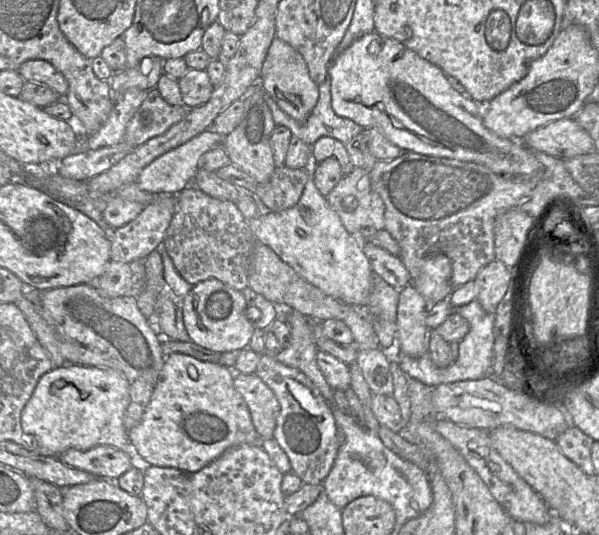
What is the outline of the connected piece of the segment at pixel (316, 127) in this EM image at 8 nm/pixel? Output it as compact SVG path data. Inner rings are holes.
M327 74L326 80L318 85L318 102L303 121L297 121L282 111L277 103L267 95L267 104L272 112L276 126L288 128L292 136L302 140L312 147L322 137L331 137L347 144L360 134L364 128L349 118L335 114L331 105L331 81Z

